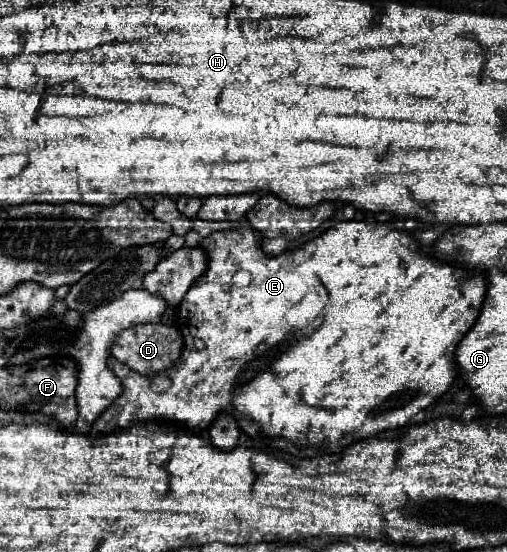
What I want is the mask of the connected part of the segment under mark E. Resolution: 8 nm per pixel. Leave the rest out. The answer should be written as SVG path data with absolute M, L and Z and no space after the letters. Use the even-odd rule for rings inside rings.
M341 221L327 233L307 241L303 247L285 251L283 255L269 257L265 255L259 245L259 235L253 233L253 229L245 223L241 229L233 231L221 231L215 233L213 237L205 237L199 241L199 247L207 253L207 269L203 277L197 279L195 285L185 293L181 305L179 305L179 315L177 315L177 329L183 335L183 351L179 361L171 367L171 389L165 393L153 393L149 387L149 377L139 375L121 361L115 361L109 357L107 365L115 375L123 381L123 393L119 399L95 421L91 427L91 437L99 435L109 435L111 431L127 429L133 427L135 423L149 423L149 421L161 421L161 423L175 423L179 427L185 425L187 431L191 433L201 433L203 429L211 427L215 417L219 413L231 413L231 417L237 421L239 429L247 433L249 437L269 437L269 439L286 439L293 443L295 447L309 447L307 455L297 455L297 457L313 457L310 447L319 447L323 453L341 453L349 445L373 437L381 431L387 429L397 429L403 427L413 415L417 415L421 409L425 409L431 401L435 401L439 395L443 395L453 379L457 377L457 365L453 361L455 349L461 341L461 337L471 329L475 323L481 303L485 297L485 275L467 275L459 267L451 267L445 263L435 261L429 255L421 255L417 241L405 233L405 231L393 231L389 223L365 223L365 221Z

